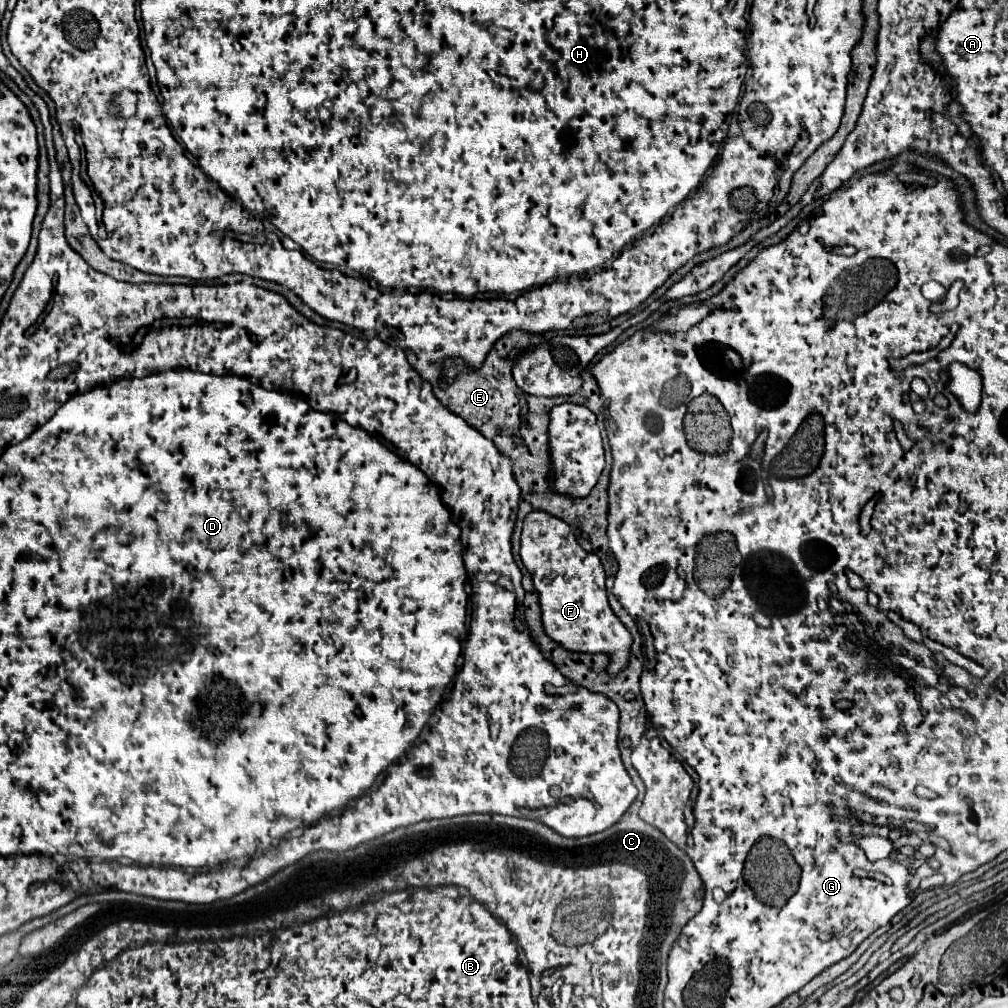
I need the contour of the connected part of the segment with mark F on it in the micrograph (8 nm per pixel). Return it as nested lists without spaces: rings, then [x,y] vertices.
[[[530,512],[526,516],[520,558],[532,574],[534,588],[540,594],[546,634],[572,652],[608,654],[610,674],[620,674],[632,658],[632,636],[608,604],[604,588],[606,574],[600,558],[588,554],[578,544],[576,536],[568,534],[568,524],[564,520],[544,512]]]

